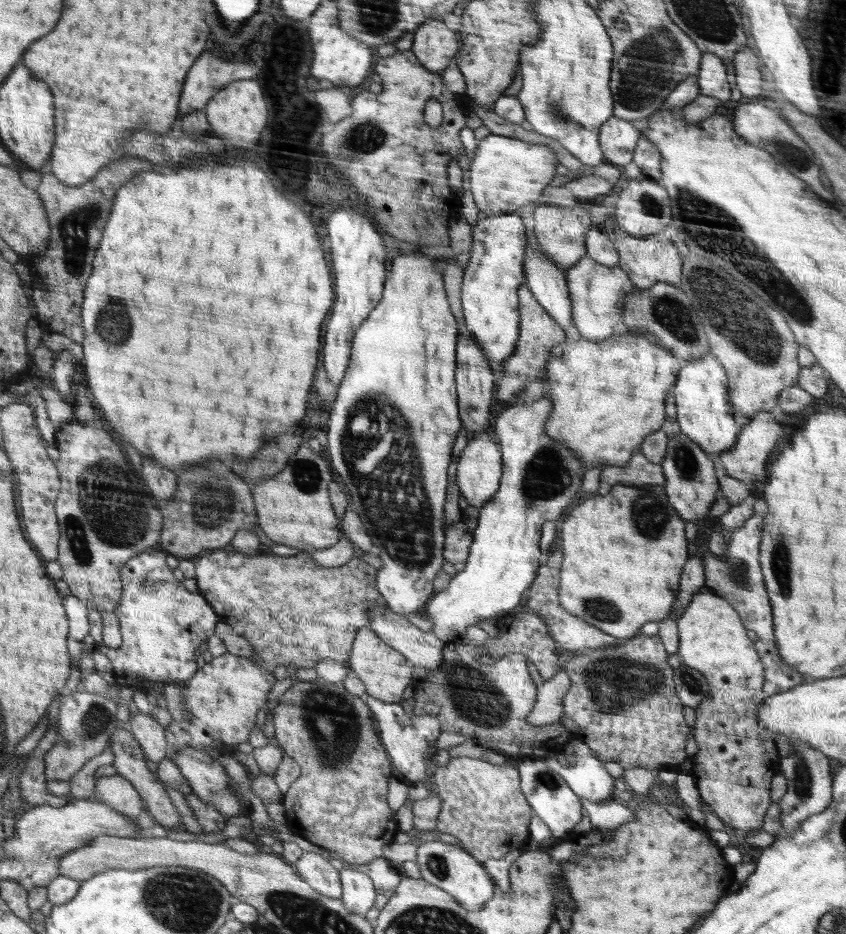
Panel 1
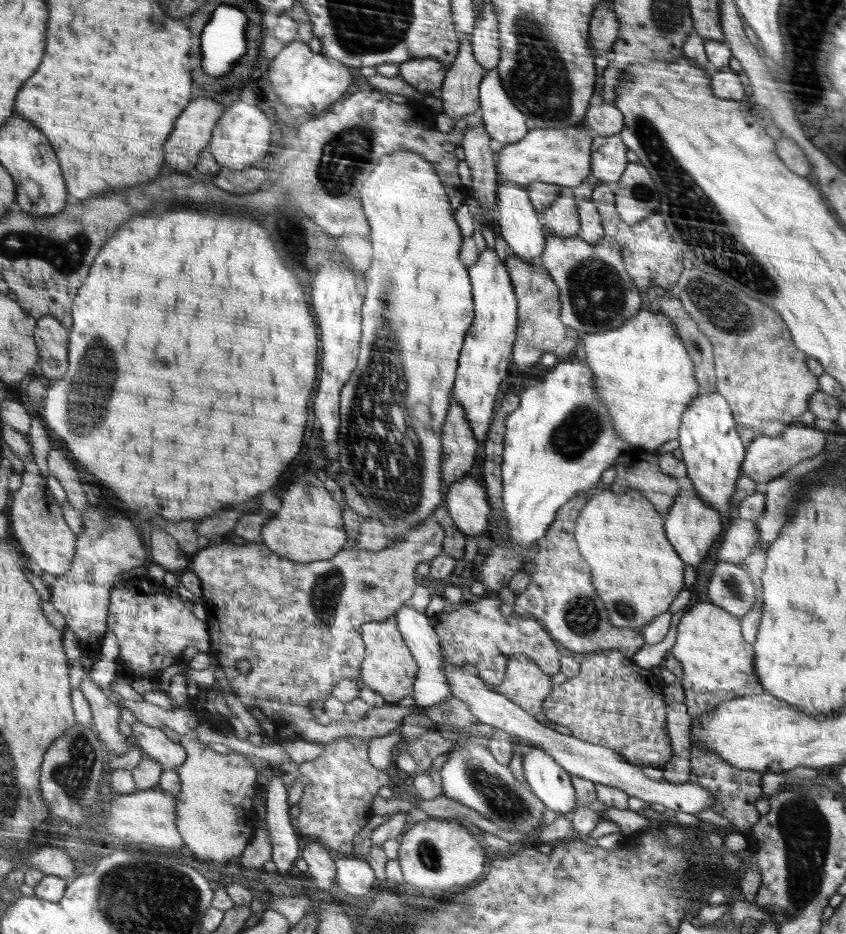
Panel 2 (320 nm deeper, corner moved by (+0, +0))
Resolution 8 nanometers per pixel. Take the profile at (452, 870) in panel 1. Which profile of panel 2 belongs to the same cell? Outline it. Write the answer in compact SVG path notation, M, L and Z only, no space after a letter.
M429 817L425 821L414 822L414 826L410 826L406 832L400 834L397 862L400 863L404 880L408 884L418 888L432 888L432 890L452 890L452 884L468 886L482 874L485 855L490 851L481 841L454 817L451 819Z

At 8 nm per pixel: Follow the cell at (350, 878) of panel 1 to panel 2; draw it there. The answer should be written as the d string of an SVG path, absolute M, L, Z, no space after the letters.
M348 856L336 860L337 886L347 892L347 899L375 891L378 880L365 858Z

